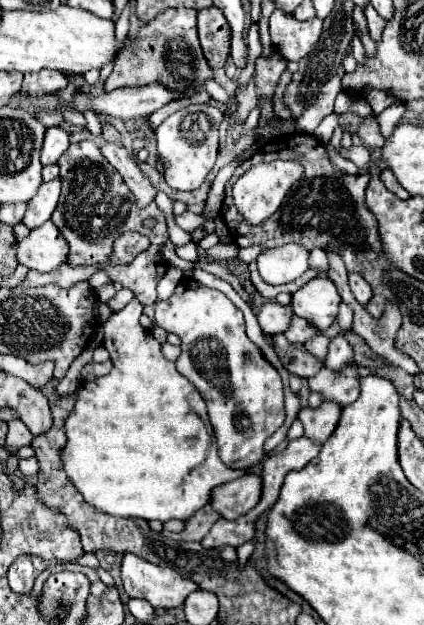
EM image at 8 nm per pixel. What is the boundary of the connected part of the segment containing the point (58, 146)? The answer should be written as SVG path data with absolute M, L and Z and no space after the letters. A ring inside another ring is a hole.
M50 127L46 129L44 135L44 145L42 145L42 153L40 153L40 163L42 165L50 165L56 163L58 157L68 149L70 141L68 141L68 131L62 127Z

